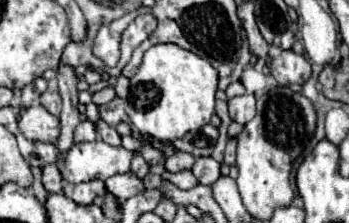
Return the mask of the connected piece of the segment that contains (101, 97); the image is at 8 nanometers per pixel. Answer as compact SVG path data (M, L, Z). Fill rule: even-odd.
M107 86L101 91L96 92L92 95L92 102L97 106L104 103L109 103L116 96L115 89L112 86Z

